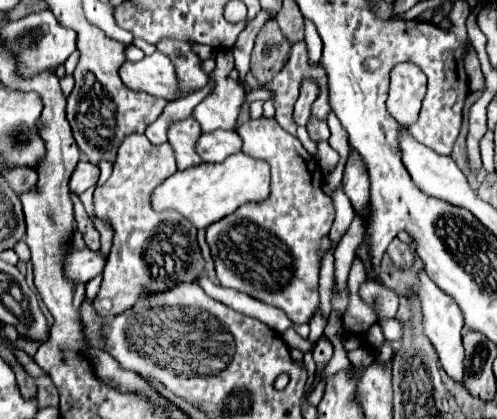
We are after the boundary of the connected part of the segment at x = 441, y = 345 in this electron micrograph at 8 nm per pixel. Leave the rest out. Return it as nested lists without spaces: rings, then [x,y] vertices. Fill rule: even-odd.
[[[421,270],[419,272],[419,300],[421,300],[421,308],[423,308],[423,328],[425,334],[429,336],[429,340],[433,342],[437,354],[439,354],[439,362],[441,368],[445,370],[445,374],[463,386],[465,380],[465,370],[463,370],[463,360],[465,360],[465,350],[461,344],[461,330],[463,330],[463,316],[459,314],[459,308],[455,308],[455,302],[451,300],[451,296],[447,296],[445,292],[439,292],[439,288],[435,288],[435,282]]]

